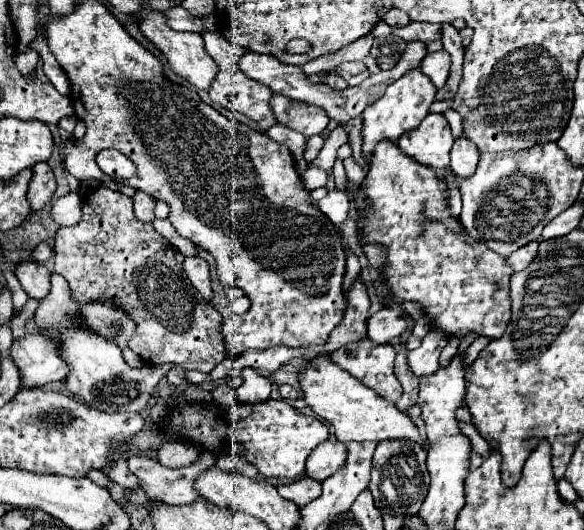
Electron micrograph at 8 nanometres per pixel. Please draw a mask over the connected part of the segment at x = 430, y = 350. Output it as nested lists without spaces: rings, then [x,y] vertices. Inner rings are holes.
[[[440,327],[430,329],[428,335],[422,339],[422,345],[408,353],[410,369],[418,377],[434,373],[438,369],[438,357],[442,353],[442,349],[446,347],[446,343],[448,343],[448,335]]]

